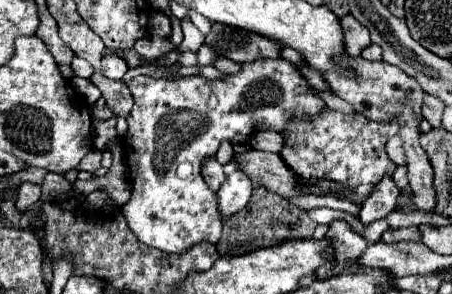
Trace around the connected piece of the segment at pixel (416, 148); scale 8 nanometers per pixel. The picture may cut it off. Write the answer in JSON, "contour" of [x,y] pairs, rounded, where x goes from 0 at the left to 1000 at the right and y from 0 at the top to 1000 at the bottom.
{"contour":[[[759,194],[754,214],[777,221],[794,269],[759,269],[750,255],[732,255],[732,248],[715,248],[715,269],[723,269],[723,282],[732,289],[737,316],[754,337],[763,337],[768,350],[777,350],[785,364],[790,384],[808,391],[816,412],[834,412],[834,418],[883,418],[883,466],[892,480],[892,507],[896,507],[896,534],[900,534],[900,575],[905,575],[905,629],[909,650],[918,663],[918,697],[923,711],[940,711],[940,718],[958,718],[962,704],[962,650],[954,636],[954,595],[958,595],[958,568],[945,541],[945,520],[936,520],[931,486],[927,486],[927,425],[936,405],[936,337],[940,337],[940,310],[936,296],[896,241],[887,241],[874,221],[861,221],[852,207],[808,207],[803,194]]]}

